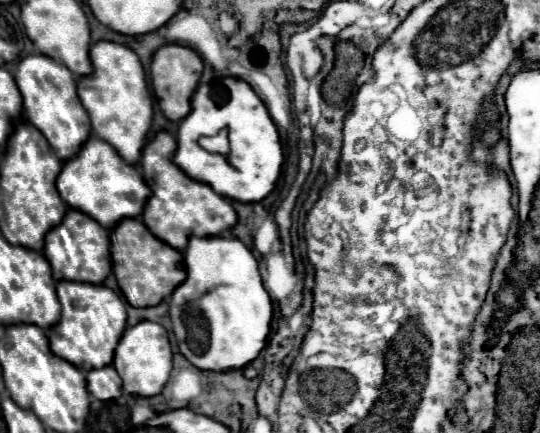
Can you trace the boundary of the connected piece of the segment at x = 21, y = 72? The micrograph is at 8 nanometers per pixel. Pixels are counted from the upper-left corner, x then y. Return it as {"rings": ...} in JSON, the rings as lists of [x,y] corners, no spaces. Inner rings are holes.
{"rings":[[[28,54],[18,62],[14,80],[24,100],[24,118],[44,134],[60,160],[74,156],[76,148],[80,148],[80,144],[84,144],[84,140],[88,140],[88,136],[92,134],[88,112],[84,110],[76,94],[74,74],[68,68],[56,64],[50,56]]]}

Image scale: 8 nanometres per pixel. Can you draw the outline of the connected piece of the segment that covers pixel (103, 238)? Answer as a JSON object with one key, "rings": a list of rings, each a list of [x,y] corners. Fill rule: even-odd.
{"rings":[[[70,208],[64,220],[54,226],[44,238],[44,256],[52,266],[54,280],[84,280],[90,284],[102,284],[112,270],[108,230],[96,224],[88,214]]]}

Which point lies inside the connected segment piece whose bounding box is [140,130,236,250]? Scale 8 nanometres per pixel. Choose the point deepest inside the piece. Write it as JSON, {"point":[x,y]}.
{"point":[179,206]}

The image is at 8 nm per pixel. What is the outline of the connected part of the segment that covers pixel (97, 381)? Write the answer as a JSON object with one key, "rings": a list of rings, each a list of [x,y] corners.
{"rings":[[[114,366],[94,368],[86,374],[86,388],[98,400],[114,400],[120,396],[122,380]]]}

